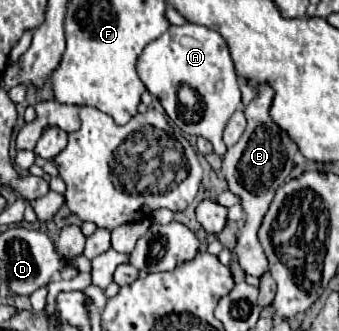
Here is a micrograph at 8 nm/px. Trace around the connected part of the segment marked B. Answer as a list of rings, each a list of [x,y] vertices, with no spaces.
[[[260,83],[258,93],[252,99],[252,103],[248,103],[248,107],[244,107],[244,115],[248,119],[244,135],[240,137],[240,141],[236,145],[228,147],[226,155],[222,157],[222,173],[228,181],[228,189],[236,197],[240,197],[242,209],[246,213],[246,219],[244,219],[244,225],[240,229],[238,243],[236,243],[236,257],[238,257],[244,273],[250,273],[256,277],[260,277],[262,273],[268,271],[268,261],[266,261],[266,255],[258,241],[258,229],[274,199],[276,189],[290,177],[290,173],[294,169],[292,159],[294,159],[294,153],[298,151],[296,143],[288,137],[288,133],[282,131],[280,127],[276,127],[276,123],[270,117],[272,99],[274,99],[272,87]]]

